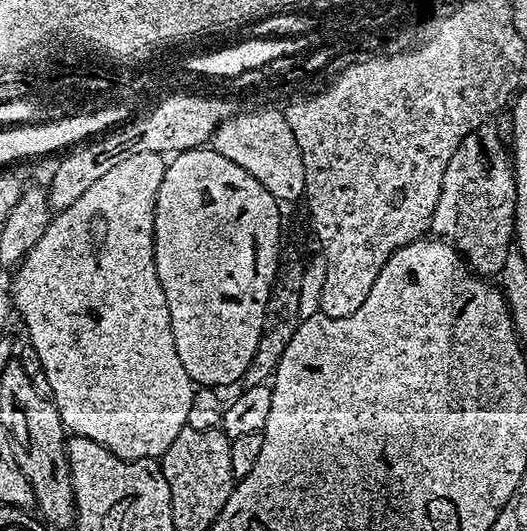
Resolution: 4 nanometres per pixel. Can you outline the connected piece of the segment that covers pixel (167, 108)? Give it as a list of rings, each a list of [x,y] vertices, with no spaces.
[[[184,91],[171,92],[154,102],[151,107],[144,108],[128,121],[118,124],[115,128],[104,132],[90,140],[72,146],[53,171],[50,185],[47,185],[48,206],[56,212],[61,212],[69,205],[73,205],[88,187],[93,185],[98,178],[103,177],[109,169],[119,165],[121,161],[137,153],[157,152],[162,155],[176,155],[182,151],[190,151],[195,147],[204,146],[213,136],[217,127],[230,118],[235,111],[233,101],[222,97],[197,96]]]

